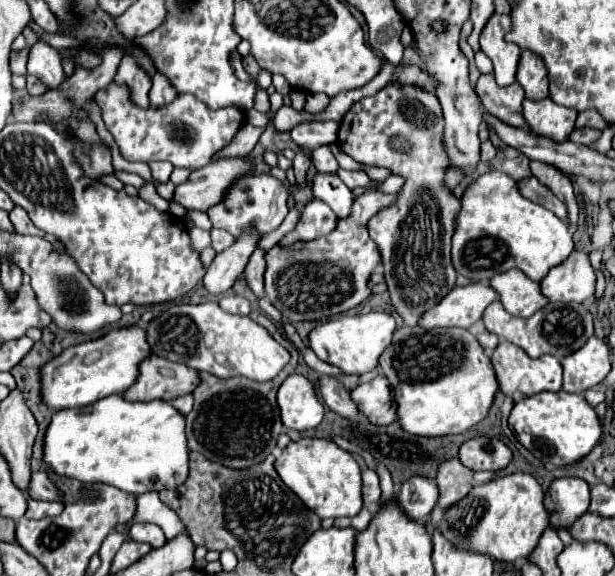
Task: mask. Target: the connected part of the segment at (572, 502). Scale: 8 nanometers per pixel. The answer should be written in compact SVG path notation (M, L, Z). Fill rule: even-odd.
M556 478L546 496L544 506L550 514L552 528L566 528L588 510L590 490L582 478Z

